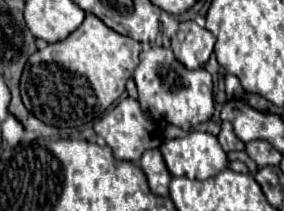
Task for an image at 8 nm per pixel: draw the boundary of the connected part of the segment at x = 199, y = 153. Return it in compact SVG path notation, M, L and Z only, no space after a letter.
M191 131L183 139L167 139L161 153L171 175L209 179L227 167L227 155L211 133Z

